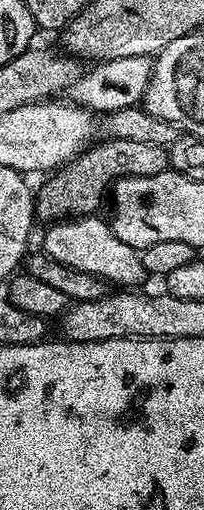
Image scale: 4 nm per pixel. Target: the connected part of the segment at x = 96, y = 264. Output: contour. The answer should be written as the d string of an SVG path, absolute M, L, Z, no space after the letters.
M91 215L89 217L71 217L64 221L55 221L53 224L49 226L50 229L46 234L42 237L42 245L40 245L41 252L47 253L52 259L56 259L56 263L64 263L64 267L76 267L76 271L88 271L88 275L96 275L97 277L101 277L103 281L109 283L114 287L138 287L142 280L148 277L146 268L144 267L144 263L142 262L141 252L137 249L133 249L132 247L128 247L128 243L124 243L124 239L116 239L116 235L114 232L110 230L109 224L105 220L101 221L101 216Z

